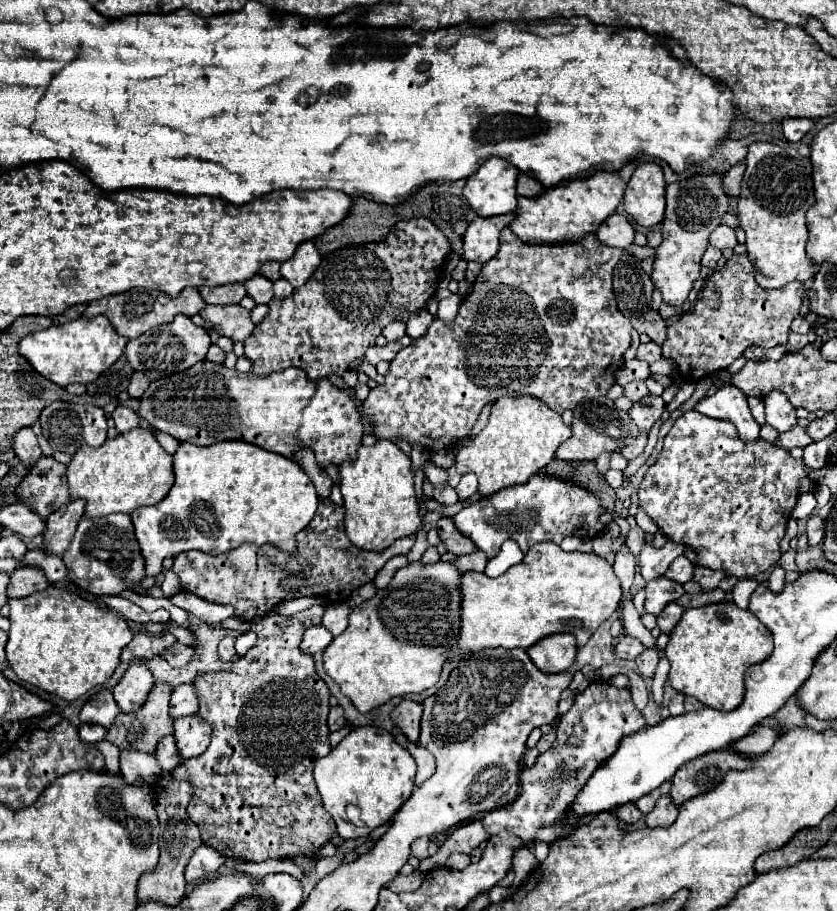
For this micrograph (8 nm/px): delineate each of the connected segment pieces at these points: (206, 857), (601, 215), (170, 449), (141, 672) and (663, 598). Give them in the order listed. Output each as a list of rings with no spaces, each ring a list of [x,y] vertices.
[[[201,845],[191,855],[191,859],[185,867],[185,879],[187,879],[187,883],[203,881],[205,877],[213,875],[223,863],[225,863],[225,857],[221,857],[221,853],[217,853],[215,849],[209,849],[207,845]]]
[[[595,173],[589,179],[563,181],[541,193],[541,197],[519,197],[517,217],[509,225],[509,229],[523,243],[573,243],[587,233],[595,233],[597,227],[615,213],[625,191],[625,183],[619,173]]]
[[[149,427],[149,431],[151,431],[151,433],[153,433],[155,437],[157,437],[159,445],[161,445],[161,447],[163,447],[163,449],[165,449],[165,451],[167,451],[169,455],[173,455],[173,453],[175,453],[175,447],[177,447],[177,443],[179,443],[177,439],[173,439],[171,435],[165,435],[165,433],[159,433],[159,431],[155,431],[155,429],[151,429],[151,427]]]
[[[129,665],[123,679],[113,687],[113,697],[123,713],[137,713],[153,687],[151,671],[145,665]]]
[[[665,575],[655,577],[651,581],[647,581],[645,585],[645,611],[659,615],[659,611],[663,609],[663,605],[667,605],[669,601],[675,601],[683,595],[683,587],[675,581],[669,581]]]

